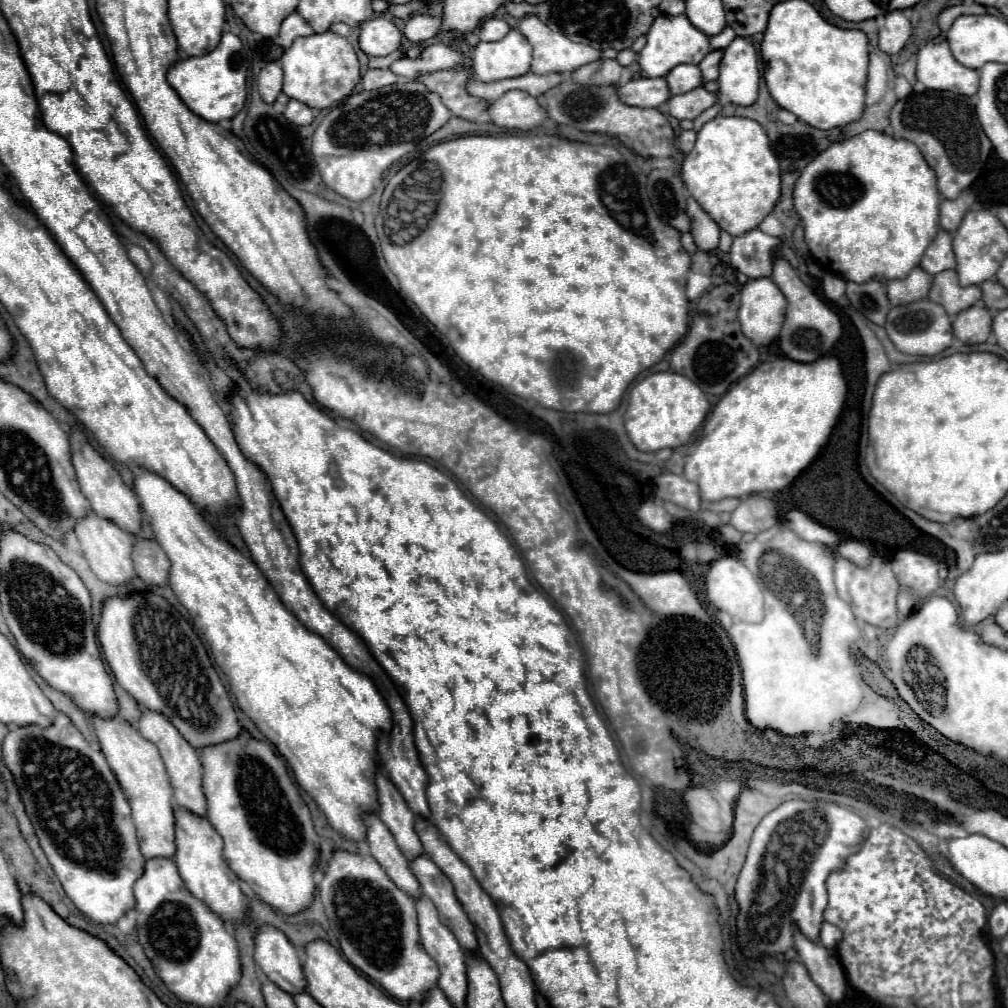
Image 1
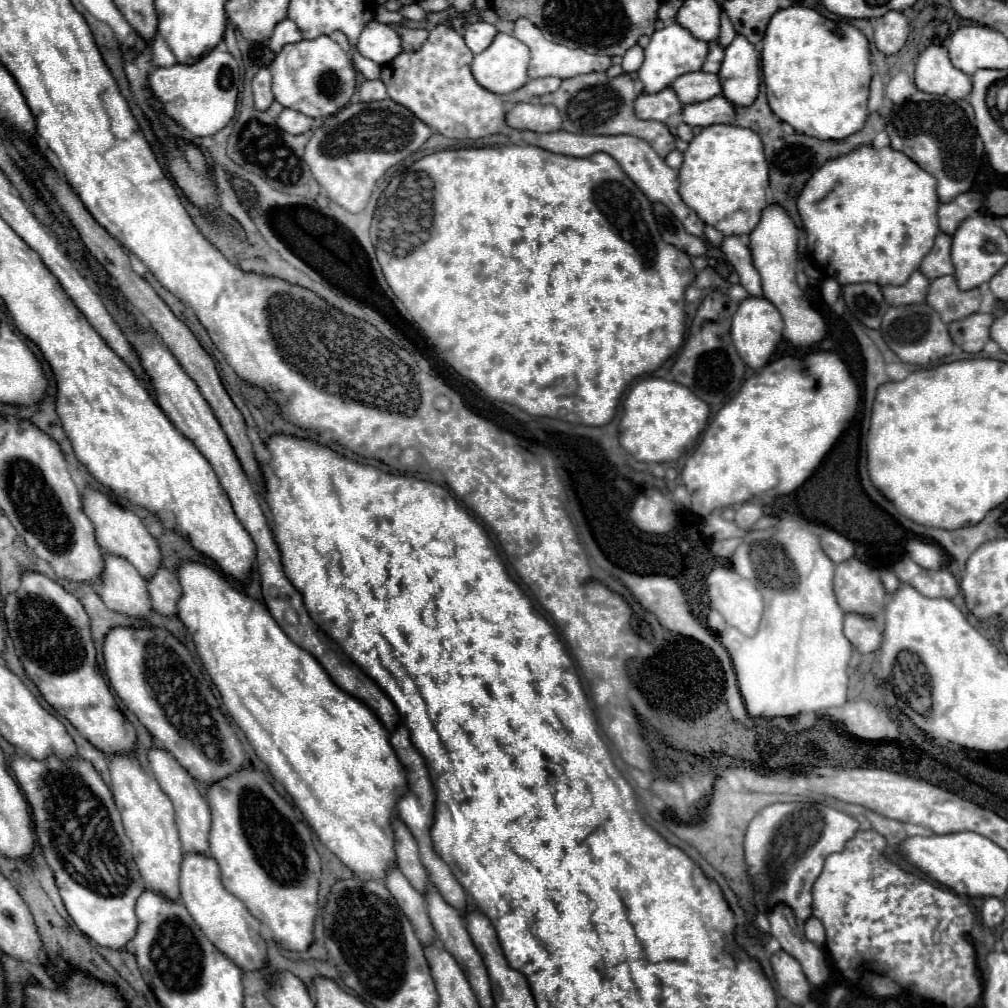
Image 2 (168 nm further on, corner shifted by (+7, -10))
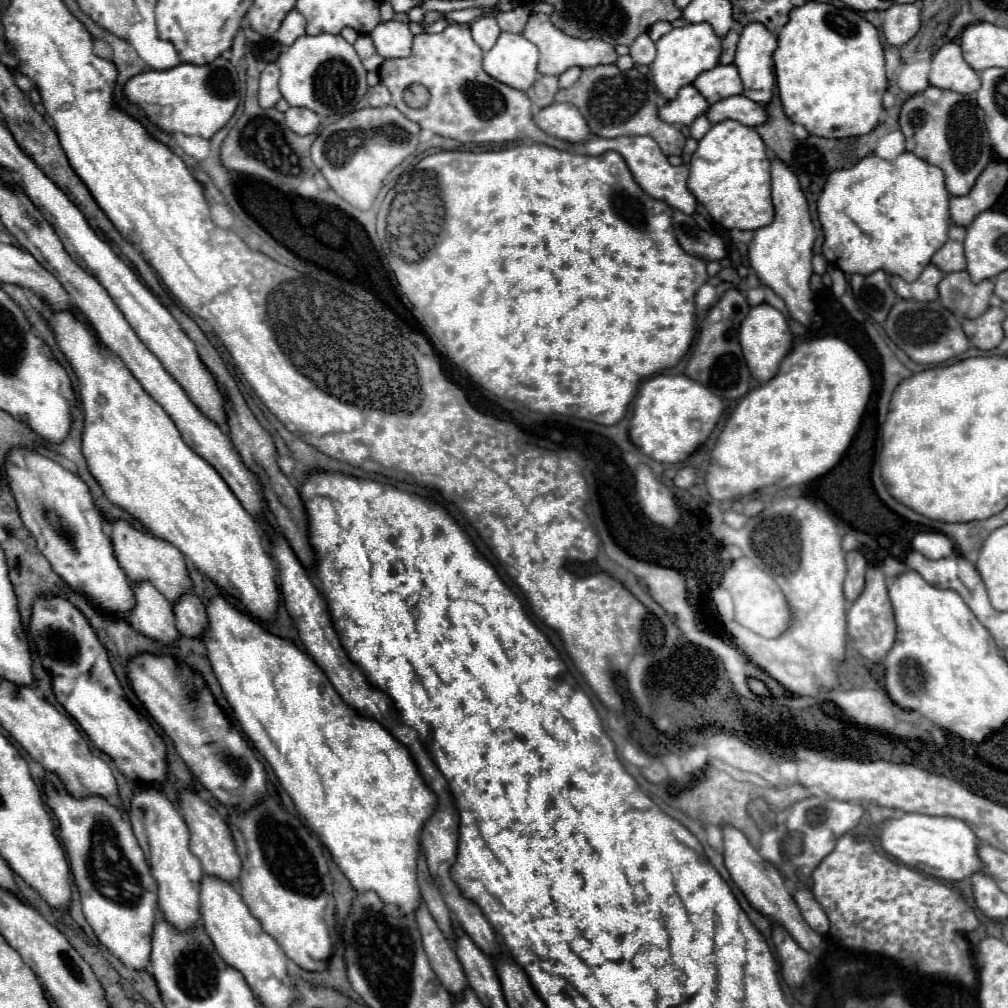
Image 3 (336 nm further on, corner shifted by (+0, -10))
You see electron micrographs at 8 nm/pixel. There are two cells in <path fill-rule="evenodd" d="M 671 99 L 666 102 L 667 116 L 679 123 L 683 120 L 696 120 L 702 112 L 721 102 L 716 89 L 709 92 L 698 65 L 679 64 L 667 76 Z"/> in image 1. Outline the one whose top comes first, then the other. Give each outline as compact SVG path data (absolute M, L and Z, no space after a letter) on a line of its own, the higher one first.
M679 64L664 78L667 79L671 95L685 94L695 88L706 86L698 65Z
M701 86L685 94L671 95L671 99L666 102L667 116L679 123L683 120L696 120L702 112L721 102L720 94L716 89L713 92L707 90L709 87Z

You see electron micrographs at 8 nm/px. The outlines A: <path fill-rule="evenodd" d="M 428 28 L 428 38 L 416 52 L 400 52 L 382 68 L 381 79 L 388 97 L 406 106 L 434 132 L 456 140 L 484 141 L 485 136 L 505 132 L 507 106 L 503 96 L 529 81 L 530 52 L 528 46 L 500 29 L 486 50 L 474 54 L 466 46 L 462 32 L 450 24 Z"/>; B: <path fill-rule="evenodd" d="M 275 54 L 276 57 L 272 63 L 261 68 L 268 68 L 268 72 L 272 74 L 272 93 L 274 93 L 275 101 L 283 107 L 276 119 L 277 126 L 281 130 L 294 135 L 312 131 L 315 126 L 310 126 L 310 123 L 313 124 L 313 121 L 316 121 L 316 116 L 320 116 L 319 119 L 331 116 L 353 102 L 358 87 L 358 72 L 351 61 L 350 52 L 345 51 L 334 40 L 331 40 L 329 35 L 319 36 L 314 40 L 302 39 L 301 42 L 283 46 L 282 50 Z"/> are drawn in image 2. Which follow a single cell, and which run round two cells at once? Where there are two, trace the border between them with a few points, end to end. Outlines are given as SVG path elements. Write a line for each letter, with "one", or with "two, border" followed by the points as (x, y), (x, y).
A: two, border (475, 55), (470, 64), (471, 75), (483, 87), (502, 96)
B: two, border (283, 108), (290, 107), (296, 109), (313, 120)

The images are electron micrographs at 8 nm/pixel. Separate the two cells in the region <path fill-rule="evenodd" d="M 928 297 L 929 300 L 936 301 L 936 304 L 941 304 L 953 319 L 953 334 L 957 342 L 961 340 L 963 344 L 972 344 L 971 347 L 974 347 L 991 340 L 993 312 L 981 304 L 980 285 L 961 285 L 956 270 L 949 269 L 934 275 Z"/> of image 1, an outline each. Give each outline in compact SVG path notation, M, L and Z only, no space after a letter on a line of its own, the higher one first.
M949 269L934 275L928 297L941 304L949 317L954 319L957 313L981 304L982 291L980 285L961 285L956 270Z
M982 304L971 306L959 312L953 319L954 339L971 347L985 343L992 338L993 312Z

